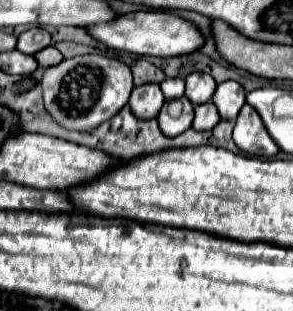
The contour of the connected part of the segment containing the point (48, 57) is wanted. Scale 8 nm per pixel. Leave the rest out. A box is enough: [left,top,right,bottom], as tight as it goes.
[34,46,64,68]

